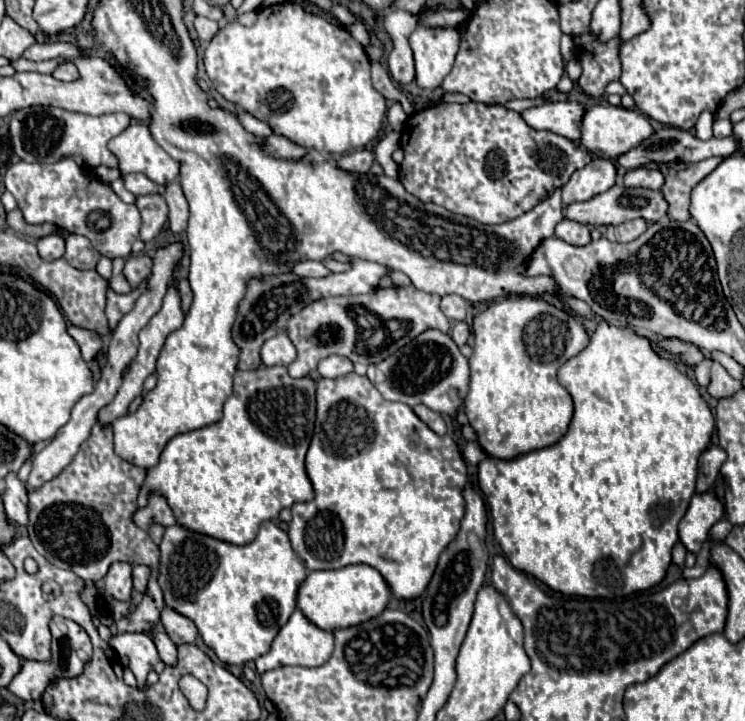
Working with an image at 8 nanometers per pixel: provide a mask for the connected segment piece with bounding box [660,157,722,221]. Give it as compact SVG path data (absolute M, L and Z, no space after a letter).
M710 157L698 163L674 163L668 169L668 181L662 185L662 195L668 201L668 219L672 221L688 221L690 219L690 193L692 189L710 175L722 157Z

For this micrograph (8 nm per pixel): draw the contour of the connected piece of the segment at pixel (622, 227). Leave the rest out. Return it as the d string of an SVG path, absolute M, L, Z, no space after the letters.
M632 219L632 221L620 223L620 225L608 225L604 237L606 237L608 241L630 243L630 241L634 241L636 237L640 237L640 235L646 231L646 227L648 227L648 223L646 223L644 219Z

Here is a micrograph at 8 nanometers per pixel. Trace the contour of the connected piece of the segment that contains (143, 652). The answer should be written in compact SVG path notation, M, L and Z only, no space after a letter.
M120 633L110 637L110 647L128 659L128 667L138 679L138 687L146 687L148 671L158 663L158 651L154 641L146 633Z

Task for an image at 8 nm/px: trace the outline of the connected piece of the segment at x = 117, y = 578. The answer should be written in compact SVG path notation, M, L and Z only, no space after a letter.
M114 563L104 577L106 591L118 601L130 601L132 595L132 567L128 563Z

